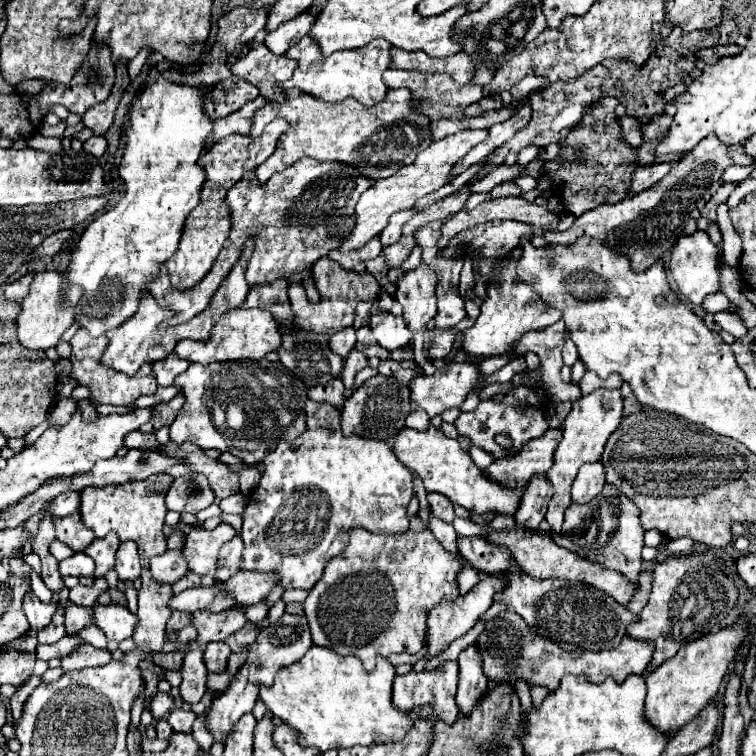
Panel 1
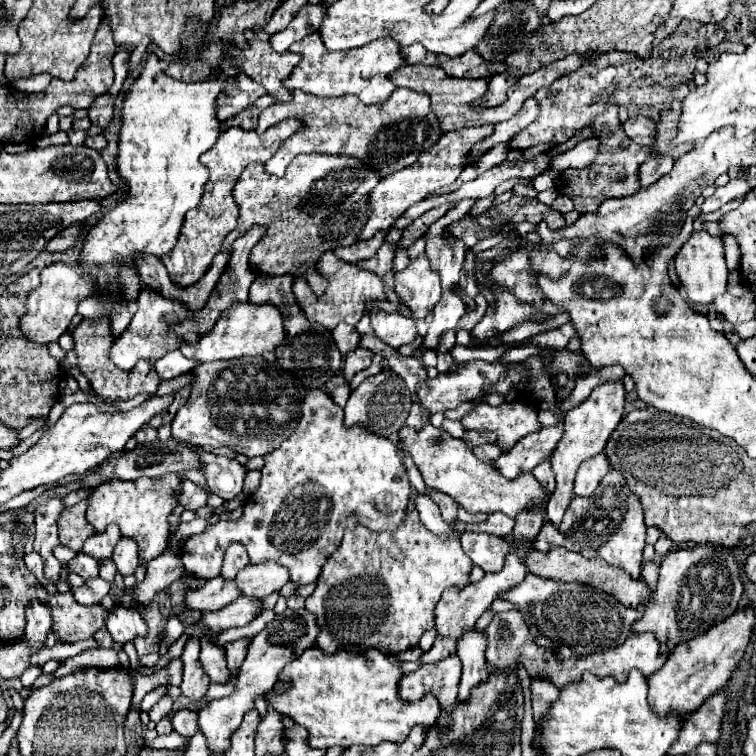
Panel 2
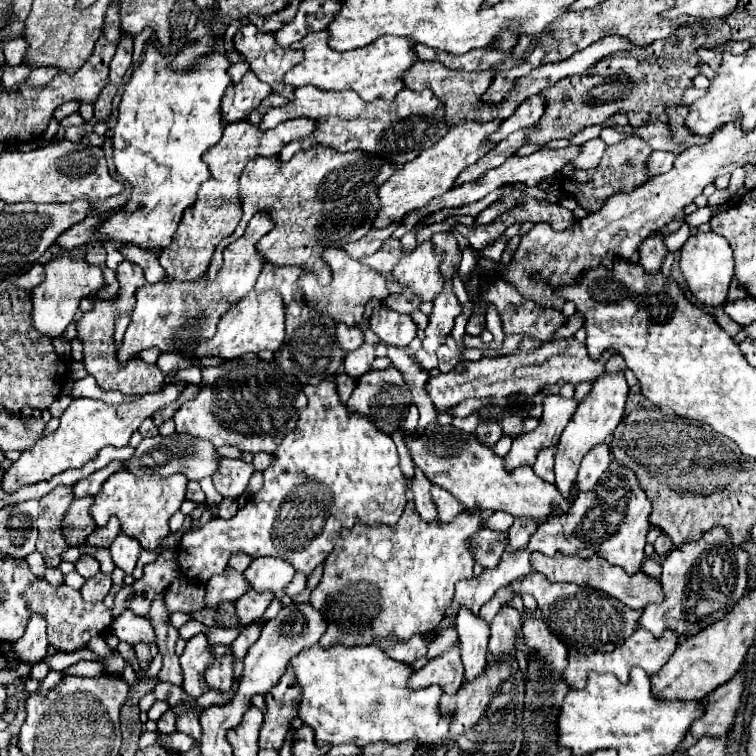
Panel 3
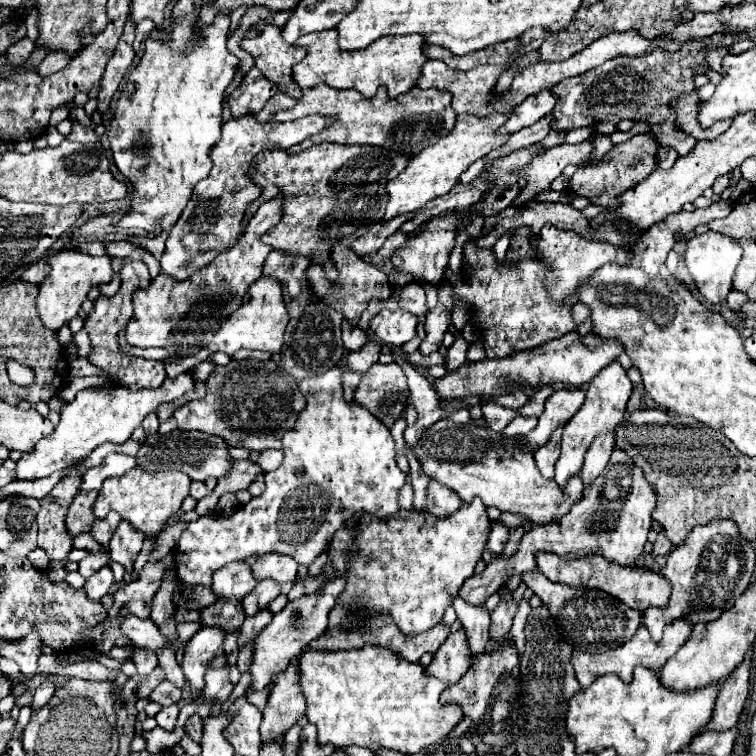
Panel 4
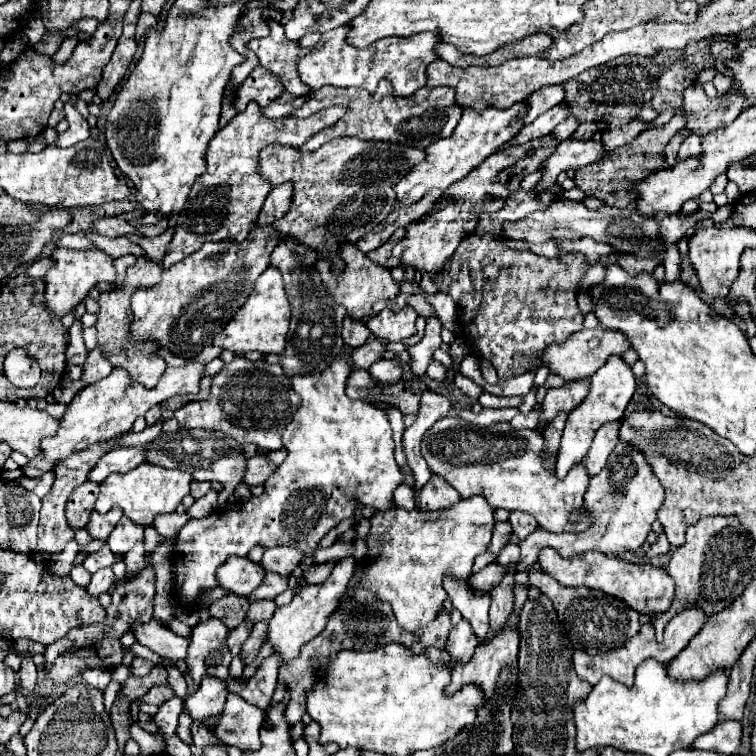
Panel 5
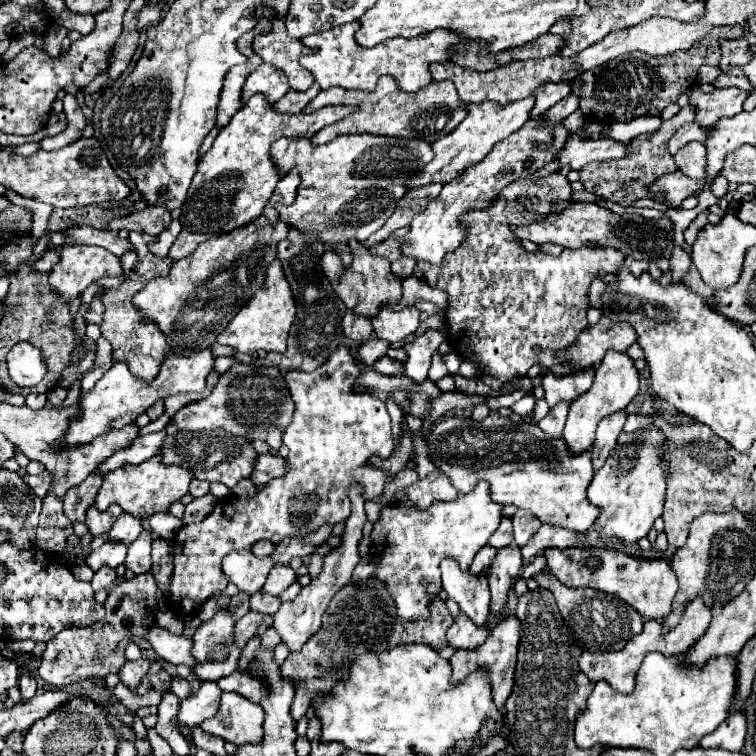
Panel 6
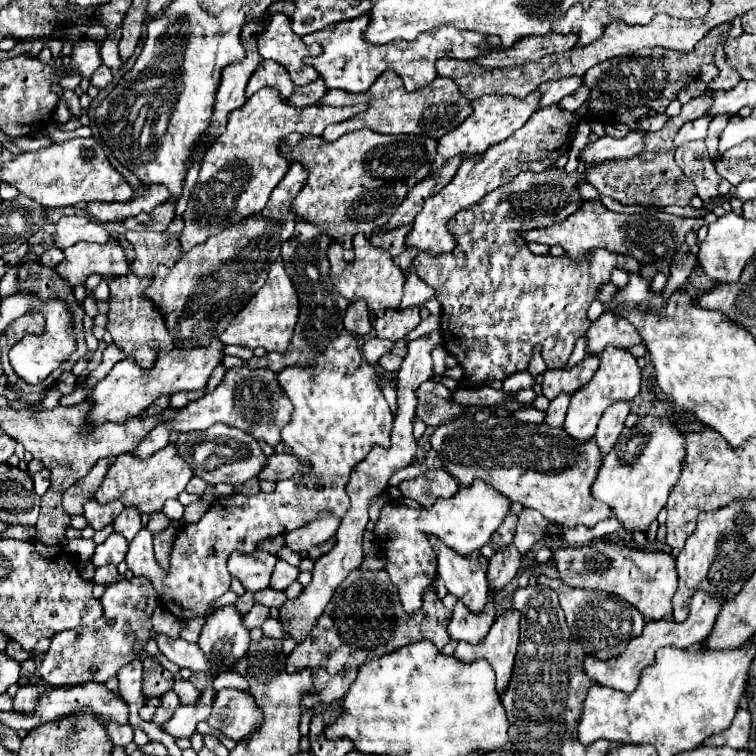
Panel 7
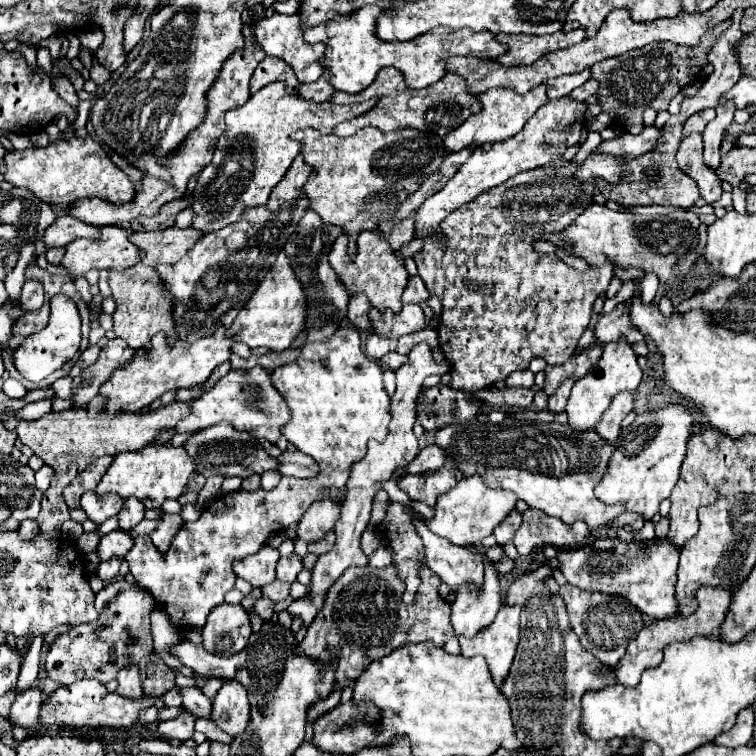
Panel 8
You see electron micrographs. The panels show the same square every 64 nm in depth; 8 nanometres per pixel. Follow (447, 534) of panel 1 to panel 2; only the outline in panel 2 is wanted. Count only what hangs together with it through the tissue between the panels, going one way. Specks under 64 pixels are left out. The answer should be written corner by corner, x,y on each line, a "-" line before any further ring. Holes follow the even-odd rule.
428,492
416,494
414,504
416,504
416,510
420,512
422,524
424,524
428,530
432,530
432,532
448,532
450,526
444,524
444,520
440,518
440,510
438,510
436,502
428,496

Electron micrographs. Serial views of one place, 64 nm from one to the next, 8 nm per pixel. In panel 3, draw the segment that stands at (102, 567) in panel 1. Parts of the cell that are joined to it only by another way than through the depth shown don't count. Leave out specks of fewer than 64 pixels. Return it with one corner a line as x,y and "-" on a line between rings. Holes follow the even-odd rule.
112,516
106,526
96,528
96,530
88,536
88,542
94,544
94,546
104,546
104,548
108,548
108,546
112,544
112,540
116,538
118,532
120,532
120,520
116,520
116,516

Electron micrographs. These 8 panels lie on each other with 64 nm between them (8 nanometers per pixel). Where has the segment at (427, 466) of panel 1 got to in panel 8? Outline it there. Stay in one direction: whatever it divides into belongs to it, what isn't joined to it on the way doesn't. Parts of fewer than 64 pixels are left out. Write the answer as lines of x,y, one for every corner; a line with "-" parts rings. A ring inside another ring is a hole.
508,416
502,424
468,422
444,426
436,432
436,444
442,446
444,454
454,460
462,476
480,474
488,488
512,490
530,508
538,508
548,516
560,518
566,524
584,520
590,530
598,530
610,520
618,518
622,512
626,512
624,504
606,506
594,494
594,488
604,478
610,458
614,454
614,444
604,440
596,430
572,430
570,426
562,426
560,422
530,422

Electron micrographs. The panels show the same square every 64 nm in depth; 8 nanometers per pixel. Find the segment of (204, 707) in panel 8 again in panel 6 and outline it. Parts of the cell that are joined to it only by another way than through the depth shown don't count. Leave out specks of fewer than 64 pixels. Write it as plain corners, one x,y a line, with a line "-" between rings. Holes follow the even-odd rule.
174,678
172,680
172,686
170,690
180,698
180,700
186,700
188,696
192,696
192,688
190,688
190,682
184,680
184,678

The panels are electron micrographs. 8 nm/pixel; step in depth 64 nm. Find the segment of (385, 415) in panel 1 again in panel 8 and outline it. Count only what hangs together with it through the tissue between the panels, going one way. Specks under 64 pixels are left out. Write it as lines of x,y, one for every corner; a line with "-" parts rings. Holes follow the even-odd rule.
388,352
386,356
382,356
380,362
382,362
386,368
396,370
396,368
400,368
400,364
406,364
406,362
408,362
408,356
402,356
402,354
398,354
398,352

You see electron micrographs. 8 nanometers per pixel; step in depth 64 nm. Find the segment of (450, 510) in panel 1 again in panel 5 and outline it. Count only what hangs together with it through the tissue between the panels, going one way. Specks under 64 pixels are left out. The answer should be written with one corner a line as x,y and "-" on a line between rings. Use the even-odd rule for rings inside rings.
432,474
432,478
422,488
414,490
414,502
420,510
448,508
456,504
456,500
460,500
460,494
436,474

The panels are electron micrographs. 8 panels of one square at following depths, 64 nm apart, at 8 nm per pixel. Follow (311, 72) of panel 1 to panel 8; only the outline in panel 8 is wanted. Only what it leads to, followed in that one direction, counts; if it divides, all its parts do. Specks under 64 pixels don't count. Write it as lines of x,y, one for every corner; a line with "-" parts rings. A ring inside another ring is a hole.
368,4
360,10
354,10
346,16
338,14
330,22
312,26
304,32
304,40
314,42
320,40
326,46
326,56
324,56
324,66
330,70
330,82
336,90
348,92
348,94
358,94
364,88
372,84
376,78
378,70
384,66
394,66
400,72
404,72
406,82
410,88
422,90
432,86
434,82
442,80
446,74
446,62
452,56
480,56
480,58
496,58
502,56
508,46
500,44
496,36
488,30
484,32
474,32
470,28
462,30
450,30
450,28
438,28
430,30
414,40
408,42
384,42
376,40
376,20
384,14
384,8
378,4

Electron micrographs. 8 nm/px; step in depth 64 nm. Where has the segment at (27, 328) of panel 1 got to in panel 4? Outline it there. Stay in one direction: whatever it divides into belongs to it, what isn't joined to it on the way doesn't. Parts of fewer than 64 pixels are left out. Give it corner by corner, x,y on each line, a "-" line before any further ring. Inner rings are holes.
60,250
60,252
50,254
46,262
50,266
50,274
42,282
42,288
38,294
38,314
46,328
60,330
68,320
72,320
78,314
88,290
102,282
110,282
114,272
110,266
110,258
106,254
90,256
76,250

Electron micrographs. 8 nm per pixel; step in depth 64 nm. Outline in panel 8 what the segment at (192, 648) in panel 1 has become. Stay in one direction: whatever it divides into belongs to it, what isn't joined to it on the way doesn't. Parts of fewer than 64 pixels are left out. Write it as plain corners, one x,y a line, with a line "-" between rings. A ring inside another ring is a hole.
218,604
208,614
202,638
204,648
218,656
232,656
240,652
252,634
250,616
240,604

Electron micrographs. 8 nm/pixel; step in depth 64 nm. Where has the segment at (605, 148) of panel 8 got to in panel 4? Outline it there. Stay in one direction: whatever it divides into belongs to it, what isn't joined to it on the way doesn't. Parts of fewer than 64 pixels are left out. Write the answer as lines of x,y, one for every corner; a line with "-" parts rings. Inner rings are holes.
580,142
580,144
560,144
544,152
544,156
536,156
532,164
528,164
528,170
520,172
520,178
528,180
528,186
522,190
522,198
534,198
546,190
550,190
550,184
554,178
558,178
568,164
574,166
586,166
592,158
594,144

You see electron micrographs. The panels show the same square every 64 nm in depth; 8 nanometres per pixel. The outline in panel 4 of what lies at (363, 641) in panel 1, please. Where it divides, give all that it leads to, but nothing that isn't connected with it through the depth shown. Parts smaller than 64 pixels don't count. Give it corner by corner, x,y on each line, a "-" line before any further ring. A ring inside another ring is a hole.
474,498
472,502
468,502
468,504
462,504
454,514
450,514
450,516
446,516
446,518
436,518
436,516
432,516
432,514
428,514
428,512
416,512
416,510
400,510
396,516
388,516
388,518
378,518
378,516
364,516
362,518
362,526
360,526
360,534
356,536
356,538
352,538
352,528
340,528
336,534
334,534
334,538
332,538
332,542
330,542
330,560
334,562
334,576
336,574
342,574
344,572
344,568
346,568
346,564
350,566
350,570
348,570
348,580
346,580
346,588
344,588
344,592
342,592
342,596
338,596
338,600
336,600
336,606
332,608
332,612
330,612
330,626
328,628
350,628
350,622
346,620
346,614
348,614
348,610
352,610
352,612
356,612
356,608
364,608
364,610
368,610
368,614
376,614
376,612
388,612
388,614
392,614
392,618
396,620
396,624
398,624
398,628
400,628
400,632
404,632
404,634
420,634
420,632
426,632
428,628
432,628
434,624
438,624
440,620
442,620
442,616
444,616
444,610
452,604
452,596
460,590
460,584
468,578
468,576
472,576
474,574
474,566
476,566
476,562
482,558
482,552
484,552
484,548
486,548
486,542
488,542
488,532
490,532
490,518
488,518
488,512
486,512
486,506
484,506
484,502
480,500
480,498
-
352,542
360,548
360,556
358,558
354,558
354,560
348,560
346,558
346,550
352,546

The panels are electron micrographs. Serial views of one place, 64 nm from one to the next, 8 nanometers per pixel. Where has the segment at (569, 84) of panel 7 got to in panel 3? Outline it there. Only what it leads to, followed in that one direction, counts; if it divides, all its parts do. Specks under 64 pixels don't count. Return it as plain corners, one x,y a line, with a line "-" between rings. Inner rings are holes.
536,94
536,96
530,96
528,100
524,100
520,104
520,108
516,108
516,112
506,118
500,128
494,132
494,136
490,138
492,142
500,142
504,140
508,134
520,130
520,128
528,128
528,126
534,126
538,124
538,120
542,118
544,114
544,108
546,108
546,98
542,94

